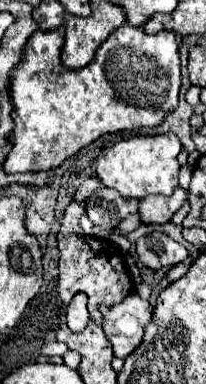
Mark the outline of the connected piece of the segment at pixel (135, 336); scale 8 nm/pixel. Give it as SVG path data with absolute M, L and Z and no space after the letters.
M127 263L127 269L129 275L133 275L131 281L135 289L121 303L103 309L103 331L109 343L113 343L115 357L121 359L125 359L141 343L145 325L151 321L153 315L153 307L149 305L149 301L141 299L137 293L137 287L141 285L139 269L135 267L135 263Z

